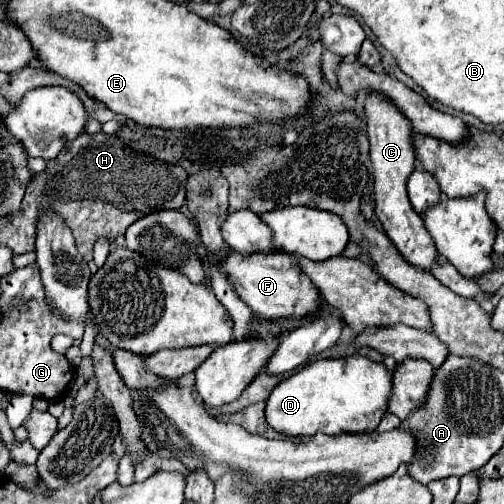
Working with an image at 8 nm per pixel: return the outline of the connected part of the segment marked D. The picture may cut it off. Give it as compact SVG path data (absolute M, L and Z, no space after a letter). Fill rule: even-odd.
M353 354L345 358L323 358L307 364L281 384L273 388L273 392L267 398L265 406L265 418L269 426L277 432L283 432L287 436L313 436L317 432L323 434L369 434L377 428L383 414L387 412L387 400L391 396L391 374L389 370L373 362L361 354Z

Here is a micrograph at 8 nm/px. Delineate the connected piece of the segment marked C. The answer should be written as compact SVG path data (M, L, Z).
M367 94L365 116L375 176L375 214L389 240L401 252L401 256L421 270L431 270L437 264L439 252L435 248L433 238L423 226L423 218L411 208L411 202L407 200L407 178L415 168L415 152L411 140L413 128L389 100L377 94Z

